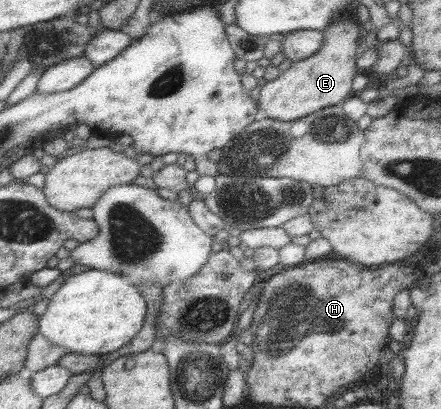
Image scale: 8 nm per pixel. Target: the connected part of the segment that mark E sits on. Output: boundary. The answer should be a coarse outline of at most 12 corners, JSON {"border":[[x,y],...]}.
{"border":[[337,16],[315,54],[261,87],[257,108],[297,120],[354,93],[354,18]]}

